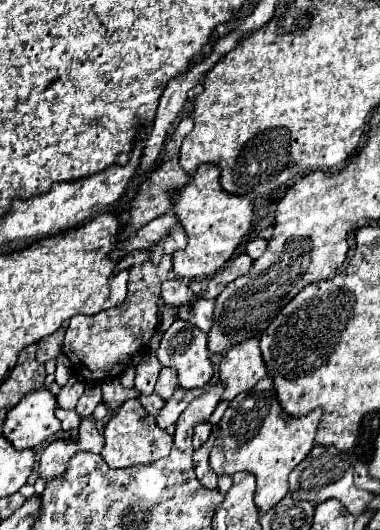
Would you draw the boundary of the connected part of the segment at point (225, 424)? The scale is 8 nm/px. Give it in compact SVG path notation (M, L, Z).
M263 377L253 389L239 393L229 403L229 409L219 421L219 447L211 451L209 463L217 475L233 475L237 471L253 473L257 479L255 505L259 511L269 511L289 493L289 473L305 459L307 451L311 451L311 447L315 445L315 431L321 413L321 409L313 409L309 415L303 417L285 415L277 401L273 381L269 377Z

